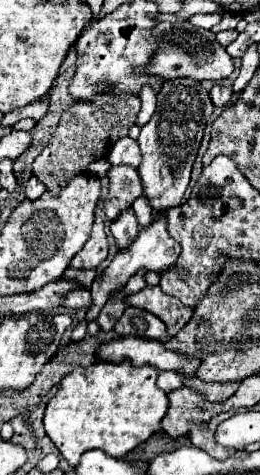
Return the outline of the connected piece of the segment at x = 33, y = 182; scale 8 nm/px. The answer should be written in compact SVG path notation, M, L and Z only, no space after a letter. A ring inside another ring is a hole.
M30 177L28 183L26 183L26 187L24 187L24 195L26 195L30 201L38 199L44 191L46 191L46 187L44 187L36 177Z

